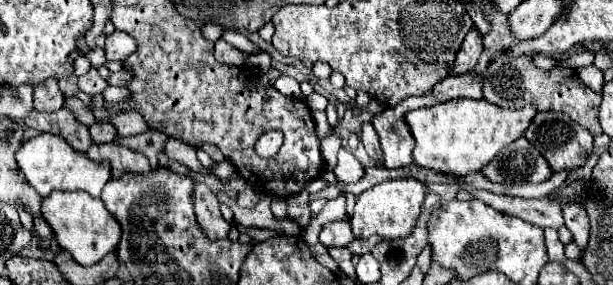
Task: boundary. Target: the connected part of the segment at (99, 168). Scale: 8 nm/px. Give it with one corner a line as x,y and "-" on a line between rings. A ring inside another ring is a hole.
39,134
35,138
25,140
21,150
17,152
17,164
25,180
43,198
47,198
55,190
85,190
93,198
101,198
101,190
111,178
109,160
93,162
85,152
77,152
71,144
67,144
65,138
53,134

